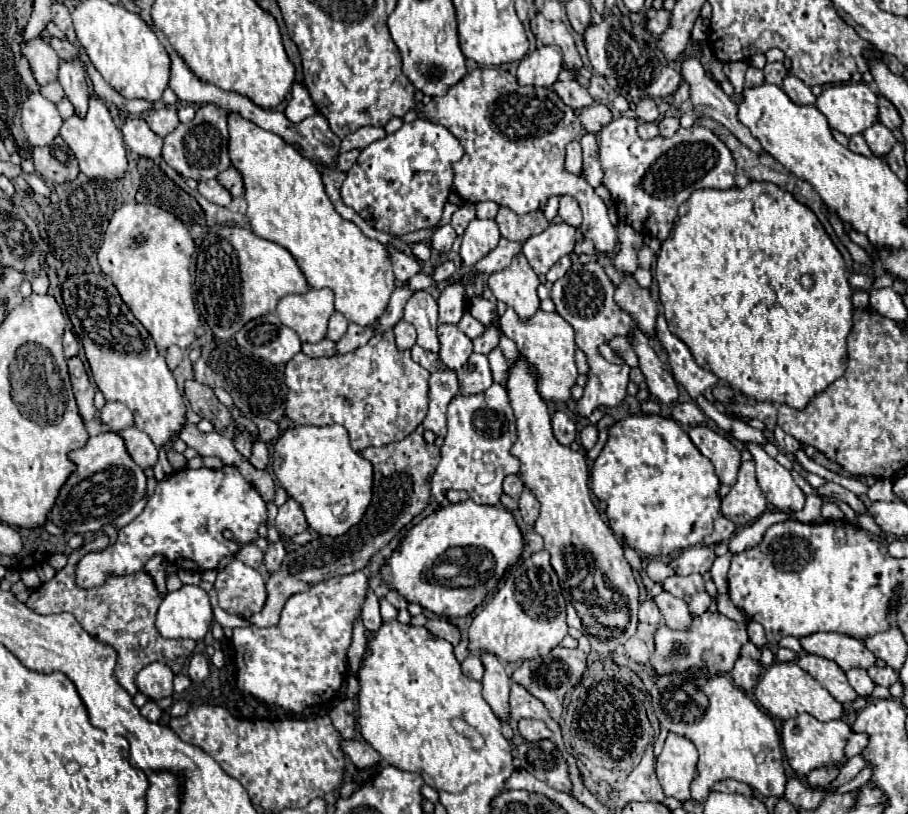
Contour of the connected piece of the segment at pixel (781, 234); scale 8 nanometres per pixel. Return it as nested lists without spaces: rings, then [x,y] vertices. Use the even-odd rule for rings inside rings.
[[[748,183],[744,189],[732,187],[726,191],[720,189],[698,189],[690,195],[686,203],[678,209],[678,221],[670,237],[662,243],[656,261],[656,279],[660,287],[660,301],[664,305],[664,315],[668,321],[670,331],[688,345],[696,363],[714,373],[718,379],[726,381],[732,389],[754,397],[756,401],[770,401],[770,403],[784,403],[794,409],[804,409],[818,393],[822,393],[834,379],[838,379],[846,371],[846,337],[852,331],[852,287],[846,279],[846,265],[824,231],[818,217],[802,203],[798,203],[788,191],[776,187],[774,183]]]

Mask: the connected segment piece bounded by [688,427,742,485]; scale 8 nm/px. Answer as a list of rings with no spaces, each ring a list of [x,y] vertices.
[[[692,427],[688,429],[688,435],[698,451],[712,461],[720,483],[734,485],[742,463],[738,447],[708,427]]]

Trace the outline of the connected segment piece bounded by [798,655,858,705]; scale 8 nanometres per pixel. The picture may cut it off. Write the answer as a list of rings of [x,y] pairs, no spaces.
[[[804,655],[798,659],[798,665],[806,673],[810,673],[822,687],[826,687],[836,701],[848,705],[858,697],[856,691],[850,687],[846,673],[834,661],[818,655]]]

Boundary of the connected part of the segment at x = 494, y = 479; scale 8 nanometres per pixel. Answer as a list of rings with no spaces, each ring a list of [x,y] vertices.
[[[494,383],[478,395],[456,395],[448,407],[448,435],[432,479],[432,495],[450,489],[464,489],[474,503],[498,505],[504,477],[520,475],[520,461],[510,455],[510,447],[516,439],[516,417],[508,393],[500,383]]]

